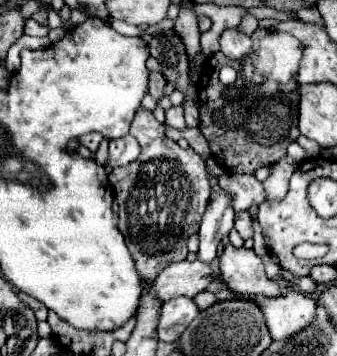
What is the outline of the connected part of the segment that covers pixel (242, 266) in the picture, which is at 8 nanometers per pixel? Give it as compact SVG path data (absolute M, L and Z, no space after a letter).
M232 244L224 246L220 256L220 272L230 290L246 296L246 294L262 294L262 296L278 296L280 288L276 282L268 280L264 274L262 260L248 248L236 248Z

